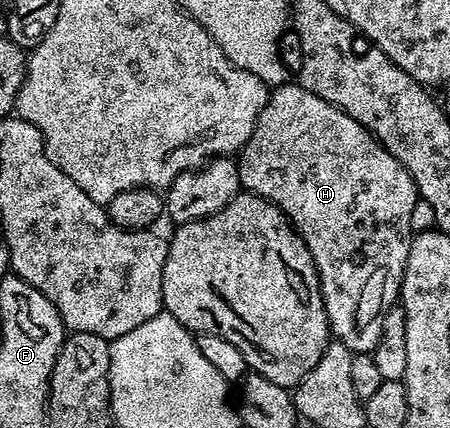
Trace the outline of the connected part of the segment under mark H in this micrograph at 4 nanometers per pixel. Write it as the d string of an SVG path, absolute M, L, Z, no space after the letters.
M299 84L278 86L269 93L266 104L254 124L254 132L250 136L250 140L246 140L246 144L240 149L236 167L241 187L247 193L257 194L260 198L273 202L288 217L292 227L300 233L306 248L310 248L310 256L314 260L316 270L320 273L320 291L331 337L335 341L346 344L346 348L350 348L353 354L371 354L382 336L384 314L391 306L397 305L400 285L406 272L406 260L410 256L410 244L414 237L411 216L414 215L414 206L418 199L416 185L410 172L406 172L404 165L398 160L394 160L394 156L390 156L390 152L386 152L386 148L379 140L365 126L358 124L358 120L354 120L354 116L346 116L346 112L342 112L334 104L322 100L322 96L314 96L314 92L302 88Z

